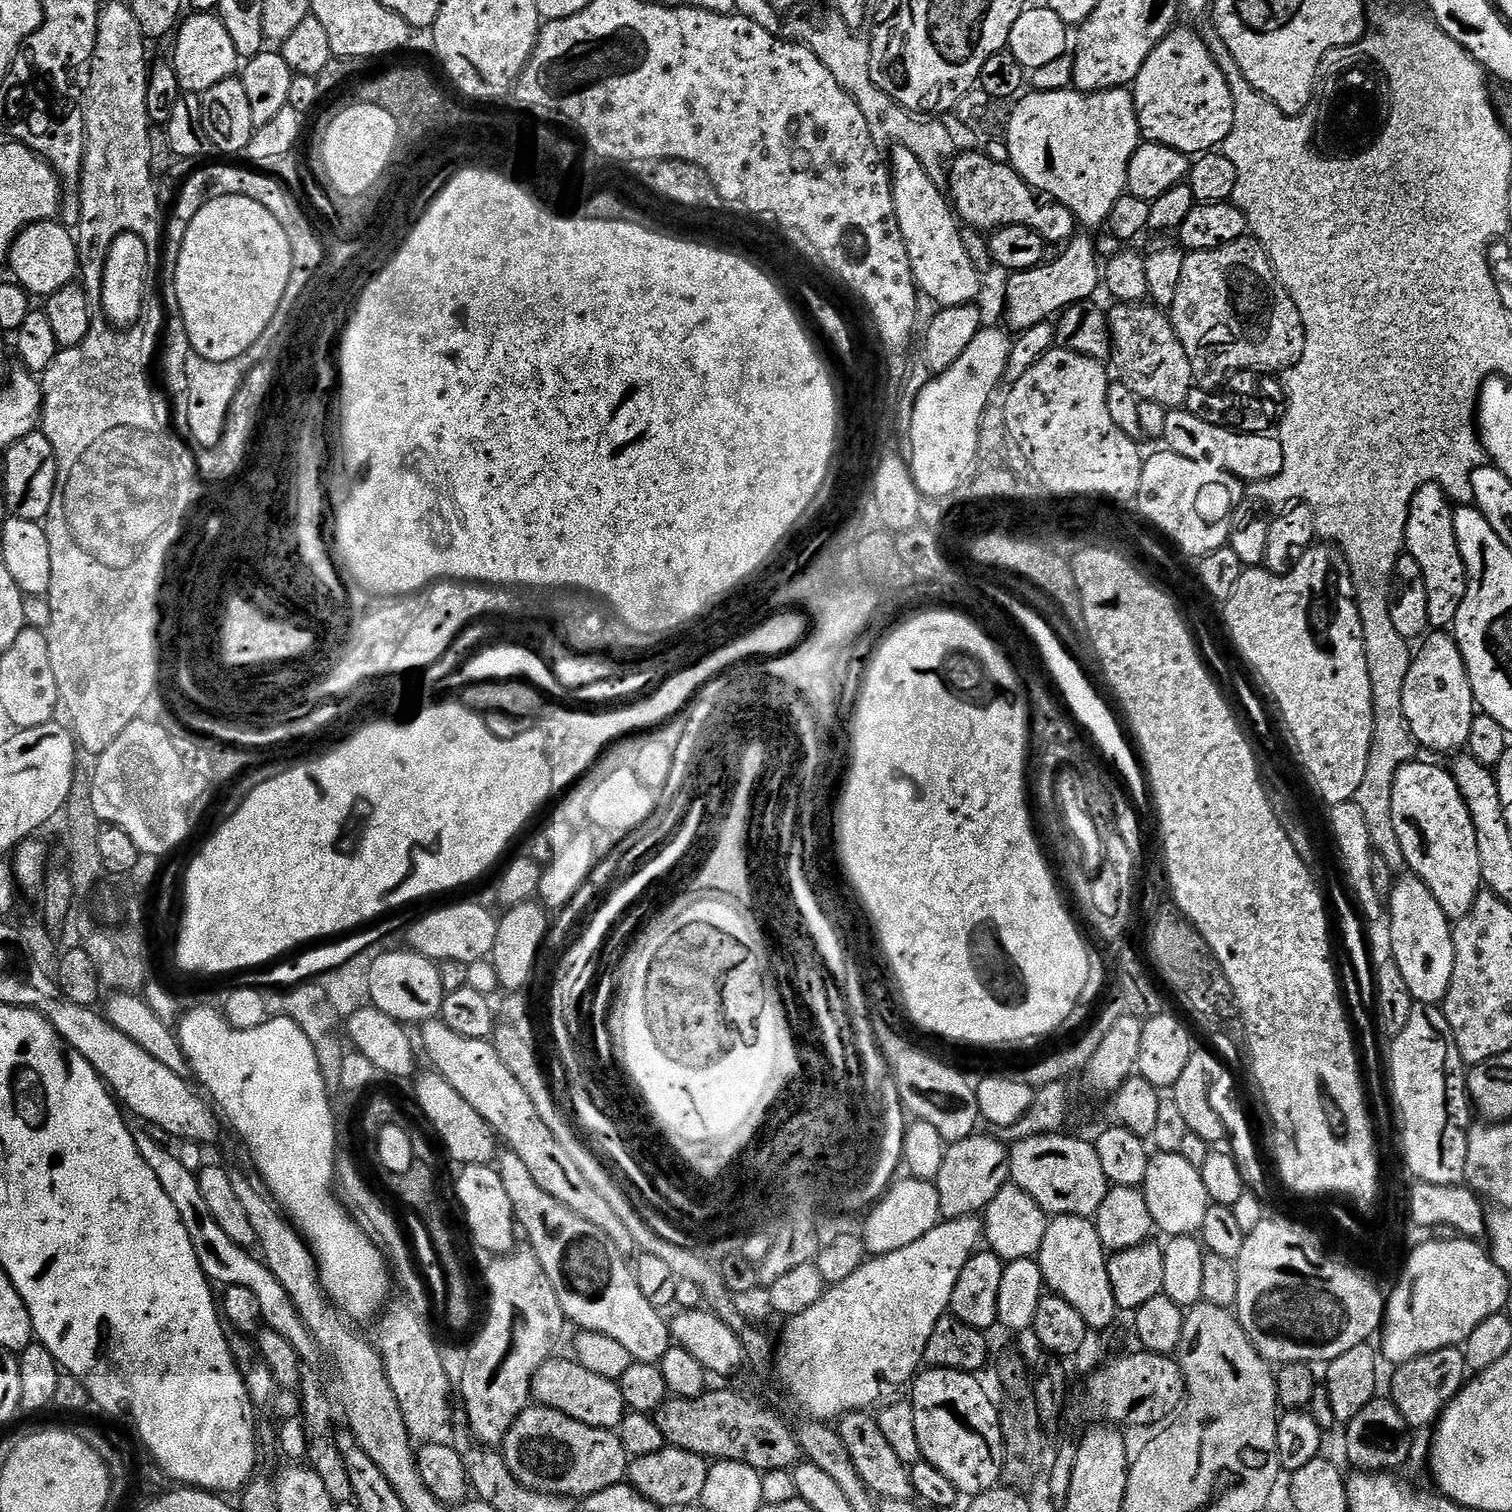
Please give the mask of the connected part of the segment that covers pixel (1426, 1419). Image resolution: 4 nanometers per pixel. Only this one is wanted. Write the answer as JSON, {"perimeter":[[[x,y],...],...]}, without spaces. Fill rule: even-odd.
{"perimeter":[[[1460,1346],[1434,1350],[1399,1365],[1393,1372],[1396,1373],[1392,1376],[1390,1399],[1394,1406],[1398,1406],[1398,1414],[1406,1418],[1409,1428],[1413,1430],[1431,1429],[1466,1383],[1464,1350]]]}

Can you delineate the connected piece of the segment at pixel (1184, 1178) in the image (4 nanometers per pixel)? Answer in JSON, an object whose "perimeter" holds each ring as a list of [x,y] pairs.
{"perimeter":[[[1156,1152],[1149,1159],[1146,1166],[1142,1191],[1146,1198],[1146,1206],[1150,1206],[1150,1218],[1157,1229],[1165,1232],[1165,1237],[1196,1236],[1206,1218],[1206,1210],[1210,1203],[1206,1194],[1206,1184],[1202,1182],[1202,1174],[1198,1168],[1190,1166],[1186,1158],[1182,1158],[1178,1152]]]}

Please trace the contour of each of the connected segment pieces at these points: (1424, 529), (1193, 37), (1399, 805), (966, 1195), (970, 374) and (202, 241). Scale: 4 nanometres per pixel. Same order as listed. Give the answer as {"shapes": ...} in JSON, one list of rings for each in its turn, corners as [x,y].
{"shapes":[[[[1439,484],[1422,486],[1416,491],[1408,507],[1404,542],[1407,555],[1418,562],[1422,578],[1426,582],[1426,611],[1430,614],[1428,626],[1432,630],[1451,629],[1458,618],[1458,610],[1462,607],[1462,598],[1466,598],[1468,575],[1456,545],[1453,511],[1447,492]]],[[[1173,27],[1162,43],[1152,51],[1150,58],[1146,58],[1134,82],[1136,117],[1145,141],[1173,148],[1189,158],[1195,158],[1223,145],[1234,126],[1234,98],[1232,88],[1226,82],[1226,74],[1222,74],[1218,62],[1212,57],[1212,51],[1199,32],[1191,27],[1180,27]]],[[[1404,764],[1398,774],[1394,774],[1390,810],[1407,871],[1424,883],[1430,894],[1434,894],[1438,906],[1442,906],[1442,914],[1446,914],[1449,921],[1455,922],[1470,914],[1470,906],[1474,906],[1482,890],[1482,866],[1478,866],[1478,834],[1474,834],[1470,810],[1466,810],[1466,802],[1451,771],[1447,767],[1439,768],[1436,764]]],[[[973,1134],[949,1145],[934,1181],[938,1190],[940,1215],[945,1220],[973,1216],[988,1207],[998,1190],[1009,1181],[1007,1145],[993,1135]]],[[[981,327],[974,342],[966,346],[966,354],[962,354],[962,358],[958,358],[958,362],[954,362],[950,370],[933,375],[932,381],[927,381],[915,396],[912,404],[913,416],[910,418],[910,428],[906,433],[909,452],[907,455],[910,457],[913,481],[924,498],[948,498],[956,487],[957,489],[961,487],[965,479],[964,471],[971,464],[977,463],[979,424],[982,422],[983,412],[993,399],[991,396],[995,394],[996,387],[1004,380],[1004,371],[1012,349],[1013,337],[1003,327],[1001,328]]],[[[223,196],[214,198],[206,206],[202,206],[202,210],[198,210],[198,214],[194,214],[194,218],[182,238],[182,250],[178,254],[176,263],[178,306],[182,310],[182,322],[186,322],[186,334],[190,334],[190,346],[193,353],[210,362],[230,362],[230,358],[238,358],[242,354],[246,354],[246,350],[250,350],[250,346],[254,346],[254,342],[258,342],[262,330],[266,330],[266,326],[270,323],[270,318],[274,318],[274,314],[278,314],[278,302],[282,302],[282,294],[286,294],[286,285],[290,282],[291,273],[290,238],[286,238],[278,218],[274,218],[274,214],[270,214],[270,210],[266,210],[266,206],[254,202],[254,198],[249,196]]]]}

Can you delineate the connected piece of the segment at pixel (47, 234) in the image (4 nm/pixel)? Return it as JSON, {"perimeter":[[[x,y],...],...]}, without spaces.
{"perimeter":[[[55,219],[43,220],[23,228],[8,252],[7,267],[12,268],[15,283],[25,288],[29,297],[47,298],[58,290],[69,287],[77,279],[80,259],[76,249],[76,238],[71,231],[63,228],[63,223],[56,224]]]}

